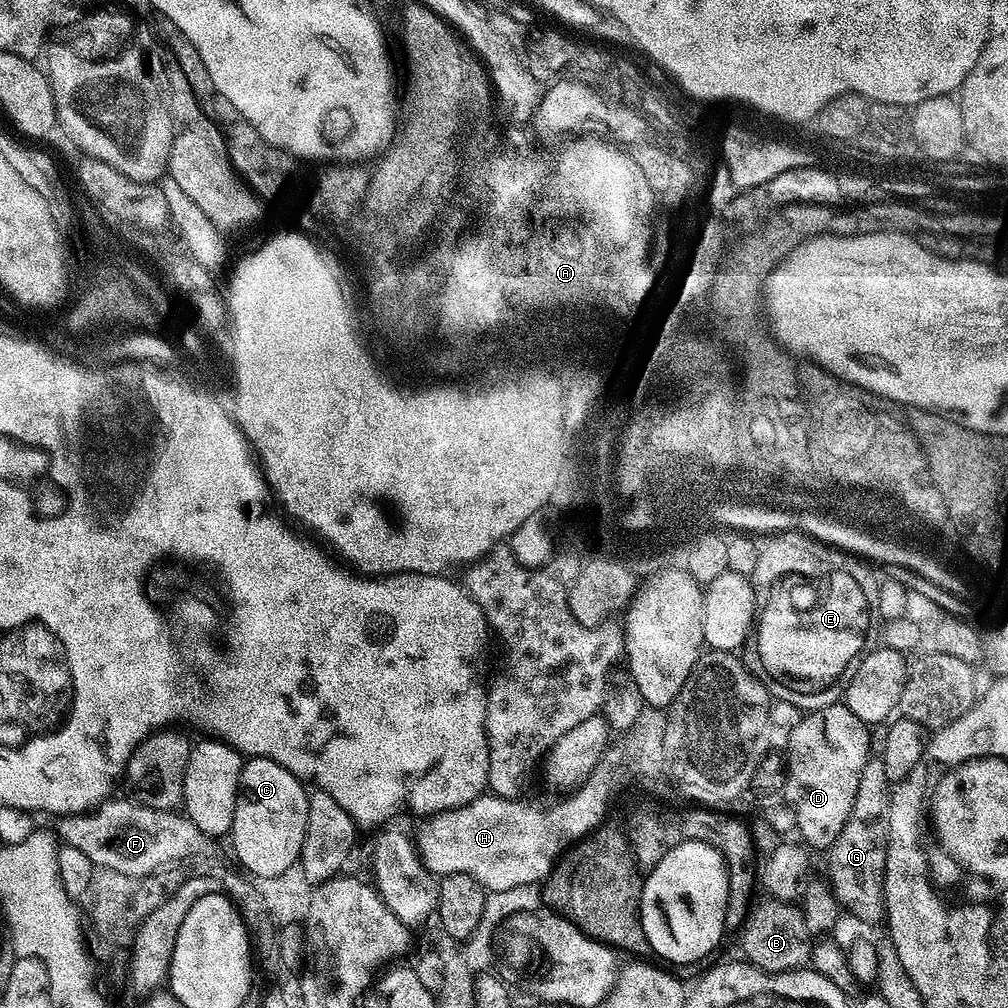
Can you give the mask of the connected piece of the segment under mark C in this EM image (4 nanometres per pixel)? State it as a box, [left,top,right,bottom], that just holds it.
[230,756,309,878]

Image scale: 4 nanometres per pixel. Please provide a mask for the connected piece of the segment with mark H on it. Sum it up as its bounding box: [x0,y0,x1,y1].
[418,756,624,892]

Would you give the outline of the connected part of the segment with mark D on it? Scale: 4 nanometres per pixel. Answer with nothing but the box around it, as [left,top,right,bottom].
[782,702,872,850]

